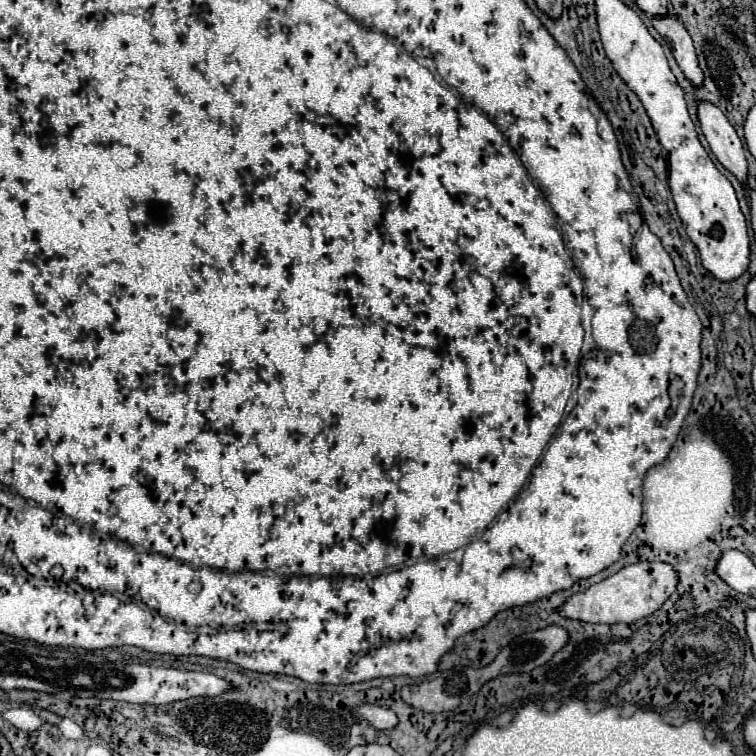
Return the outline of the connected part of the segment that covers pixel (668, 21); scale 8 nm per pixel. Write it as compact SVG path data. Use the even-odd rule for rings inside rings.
M667 14L665 18L655 18L653 26L663 36L663 40L671 46L671 52L673 52L681 72L685 74L685 78L691 80L693 86L701 88L703 86L703 72L699 68L697 54L693 52L695 50L693 40L691 40L689 32L685 30L685 26L679 22L679 18Z

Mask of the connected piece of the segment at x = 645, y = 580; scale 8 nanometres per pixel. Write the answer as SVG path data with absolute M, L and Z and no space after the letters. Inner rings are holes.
M637 562L621 568L617 574L605 578L599 584L593 584L581 594L575 594L563 604L561 616L575 618L581 622L601 622L601 624L615 624L615 622L637 622L645 616L657 612L663 602L677 590L679 576L671 564L665 562Z

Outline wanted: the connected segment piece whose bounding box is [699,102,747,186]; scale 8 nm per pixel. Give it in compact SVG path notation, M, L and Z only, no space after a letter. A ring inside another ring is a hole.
M709 102L699 104L699 120L701 120L701 130L715 158L731 174L735 174L735 178L745 186L747 184L747 160L743 154L743 144L735 128L731 126L731 122L725 118L725 114L717 106Z

